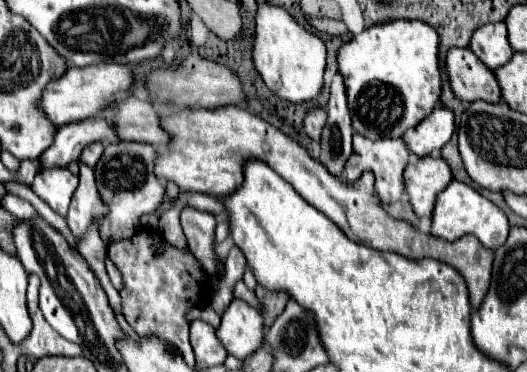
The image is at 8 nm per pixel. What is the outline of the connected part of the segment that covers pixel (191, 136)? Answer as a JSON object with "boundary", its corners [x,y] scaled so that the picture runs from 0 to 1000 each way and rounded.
{"boundary":[[[419,285],[404,296],[340,296],[324,312],[306,317],[306,344],[321,360],[321,409],[294,425],[294,473],[302,484],[332,489],[351,516],[381,516],[404,532],[427,532],[457,495],[461,441],[469,425],[491,425],[499,435],[510,430],[510,446],[541,489],[548,489],[590,554],[632,591],[655,624],[655,634],[662,634],[662,645],[696,656],[712,672],[750,677],[776,699],[822,694],[844,704],[875,731],[890,780],[894,828],[905,833],[913,823],[932,758],[935,677],[913,667],[913,651],[901,634],[879,634],[860,656],[844,656],[841,645],[822,645],[822,634],[791,624],[765,591],[738,586],[727,570],[723,548],[715,548],[715,527],[708,527],[704,462],[693,462],[693,473],[685,473],[677,495],[639,484],[636,473],[624,473],[617,452],[609,452],[609,435],[594,430],[579,398],[545,371],[533,349],[499,328],[472,296],[450,285]]]}

